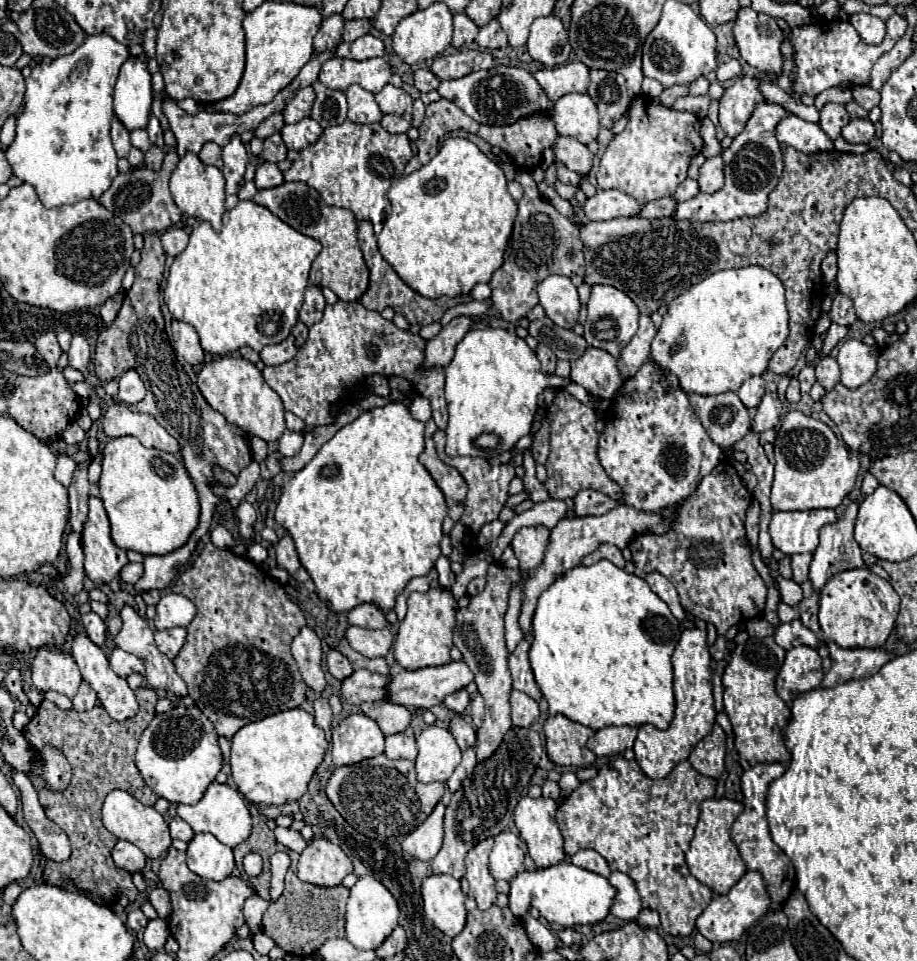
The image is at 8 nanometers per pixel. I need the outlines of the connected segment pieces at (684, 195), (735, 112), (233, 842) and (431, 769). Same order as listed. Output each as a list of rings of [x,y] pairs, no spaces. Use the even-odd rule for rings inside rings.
[[[685,179],[685,181],[677,187],[677,191],[675,191],[673,199],[675,199],[675,201],[687,201],[687,199],[695,197],[697,193],[699,193],[697,181],[693,181],[693,179]]]
[[[773,73],[763,77],[741,77],[725,89],[723,97],[719,99],[719,123],[729,137],[735,137],[743,131],[755,105],[765,99],[759,91],[759,83],[773,79],[777,79]]]
[[[213,781],[207,787],[203,799],[197,805],[179,805],[177,807],[177,815],[181,819],[185,819],[195,833],[211,833],[211,835],[215,835],[221,843],[225,843],[231,849],[237,847],[239,843],[243,843],[251,835],[251,829],[253,829],[251,811],[247,807],[247,803],[243,801],[243,797],[239,795],[239,791],[229,787],[227,783],[221,785],[217,781]]]
[[[429,725],[417,737],[417,749],[415,769],[419,783],[445,783],[461,763],[461,749],[457,747],[455,737],[449,729],[439,725]]]

